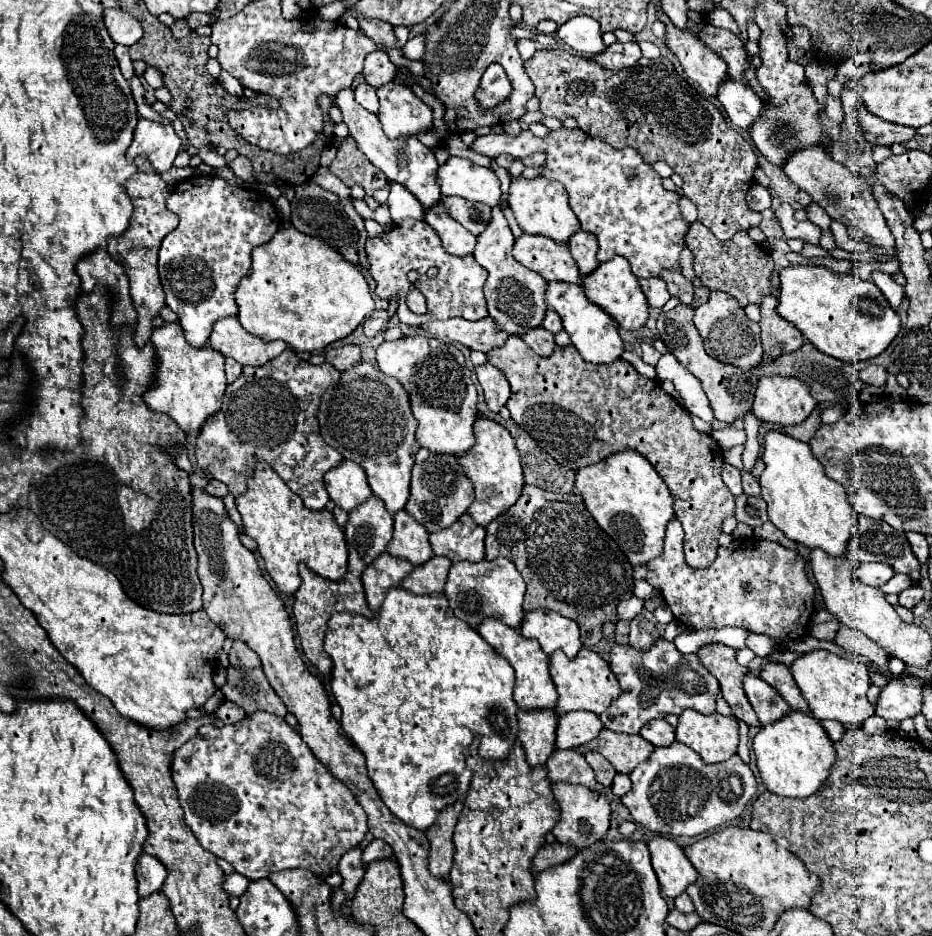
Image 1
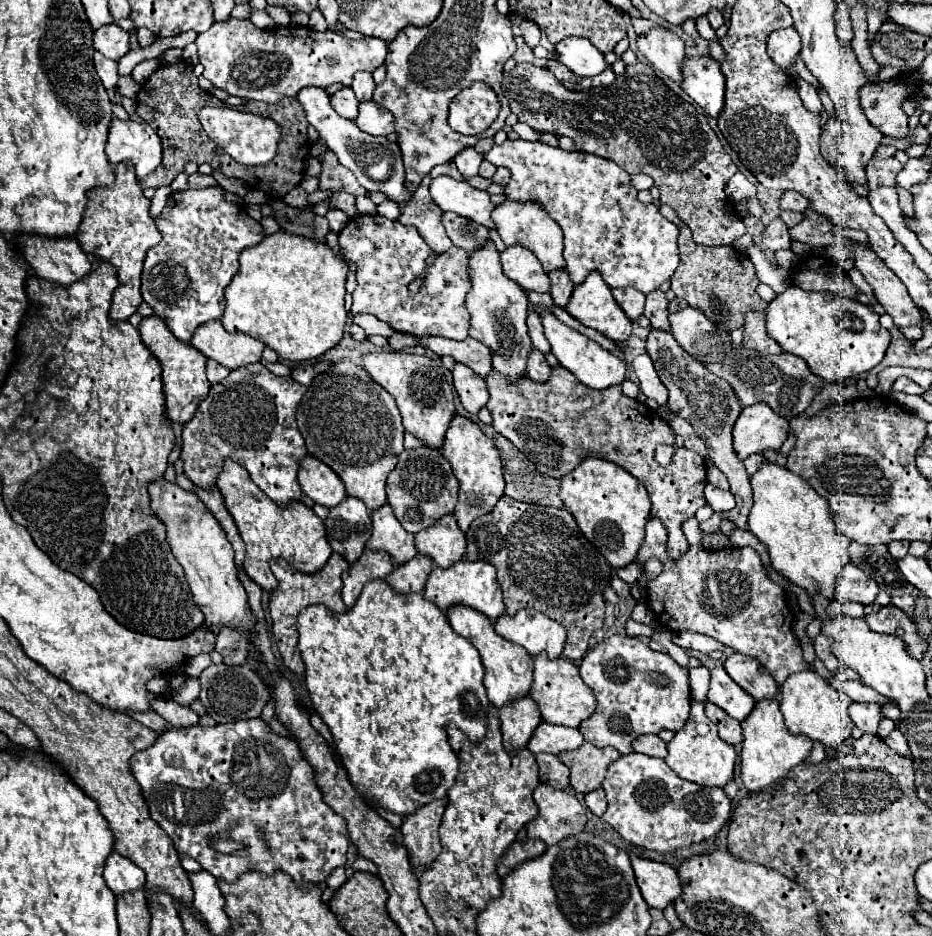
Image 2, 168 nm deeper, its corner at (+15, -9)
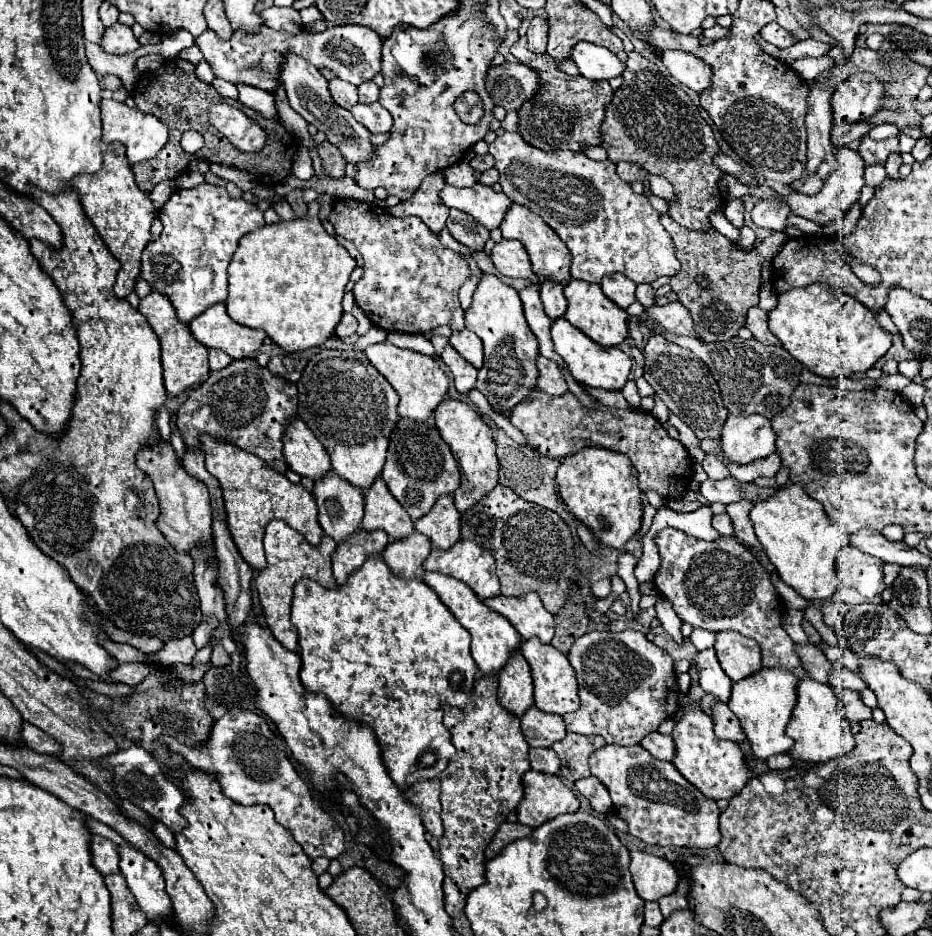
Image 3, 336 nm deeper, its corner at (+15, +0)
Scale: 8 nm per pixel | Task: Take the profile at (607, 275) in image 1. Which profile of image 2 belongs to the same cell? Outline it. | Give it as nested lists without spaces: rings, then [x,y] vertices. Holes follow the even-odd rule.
[[[599,272],[589,274],[581,286],[575,286],[565,310],[575,320],[601,332],[613,342],[623,342],[631,336],[631,320],[617,306],[611,288],[603,284]]]

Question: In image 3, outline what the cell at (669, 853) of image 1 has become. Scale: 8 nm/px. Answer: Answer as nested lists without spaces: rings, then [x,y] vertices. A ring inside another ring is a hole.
[[[631,851],[631,875],[639,897],[645,901],[673,893],[679,883],[679,873],[669,861],[643,851]]]

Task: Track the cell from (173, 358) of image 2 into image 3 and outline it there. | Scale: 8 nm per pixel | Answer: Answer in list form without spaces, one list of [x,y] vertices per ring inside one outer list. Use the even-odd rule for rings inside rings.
[[[153,291],[145,299],[141,299],[141,315],[149,321],[151,329],[157,333],[161,341],[161,361],[163,361],[163,379],[165,379],[165,389],[171,397],[181,395],[185,389],[195,387],[205,383],[209,377],[209,363],[207,363],[207,349],[197,343],[185,323],[181,323],[175,315],[173,305],[169,299],[165,299],[161,293]]]

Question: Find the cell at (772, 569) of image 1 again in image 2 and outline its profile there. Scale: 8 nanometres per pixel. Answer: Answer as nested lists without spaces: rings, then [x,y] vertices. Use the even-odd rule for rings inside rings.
[[[651,516],[645,526],[645,542],[639,550],[641,564],[647,558],[657,558],[663,564],[663,572],[647,586],[647,604],[655,612],[659,626],[671,632],[689,630],[711,636],[727,648],[759,660],[771,672],[777,686],[787,676],[811,668],[803,660],[799,640],[793,634],[793,614],[783,588],[769,580],[755,550],[705,550],[701,546],[689,546],[689,552],[681,560],[669,560],[667,530],[661,520]]]

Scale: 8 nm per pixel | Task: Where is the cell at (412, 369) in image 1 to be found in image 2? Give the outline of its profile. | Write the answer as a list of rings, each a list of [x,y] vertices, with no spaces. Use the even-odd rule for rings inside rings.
[[[381,350],[381,352],[365,354],[363,368],[377,384],[381,384],[395,398],[403,416],[405,430],[425,440],[427,446],[441,448],[445,430],[449,428],[449,422],[455,416],[453,390],[445,378],[445,368],[441,366],[441,362],[431,360],[427,356]]]

